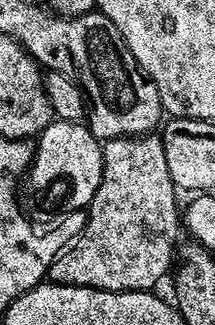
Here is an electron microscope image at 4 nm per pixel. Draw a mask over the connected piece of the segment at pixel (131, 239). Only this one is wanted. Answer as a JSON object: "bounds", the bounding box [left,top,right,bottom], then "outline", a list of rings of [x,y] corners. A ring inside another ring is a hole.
{"bounds":[47,134,182,291],"outline":[[[159,134],[128,135],[103,144],[102,181],[88,202],[84,232],[52,262],[47,278],[71,287],[93,287],[99,291],[150,291],[164,274],[171,272],[178,255],[176,238],[182,235],[182,211],[176,208],[178,188],[166,169],[166,149]]]}

